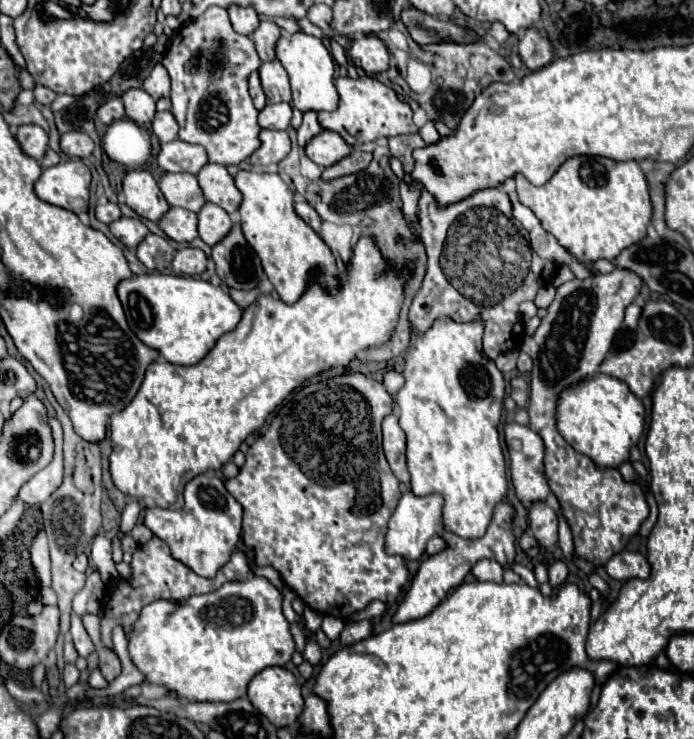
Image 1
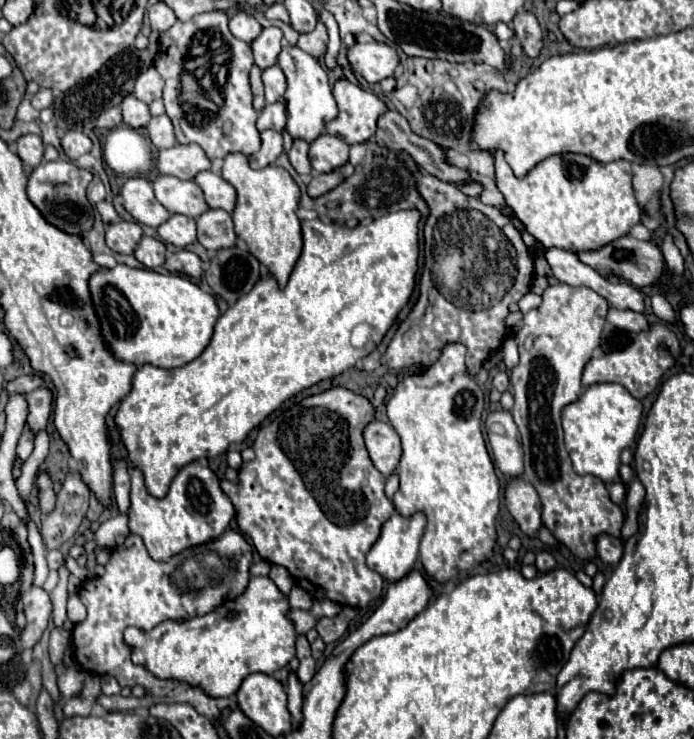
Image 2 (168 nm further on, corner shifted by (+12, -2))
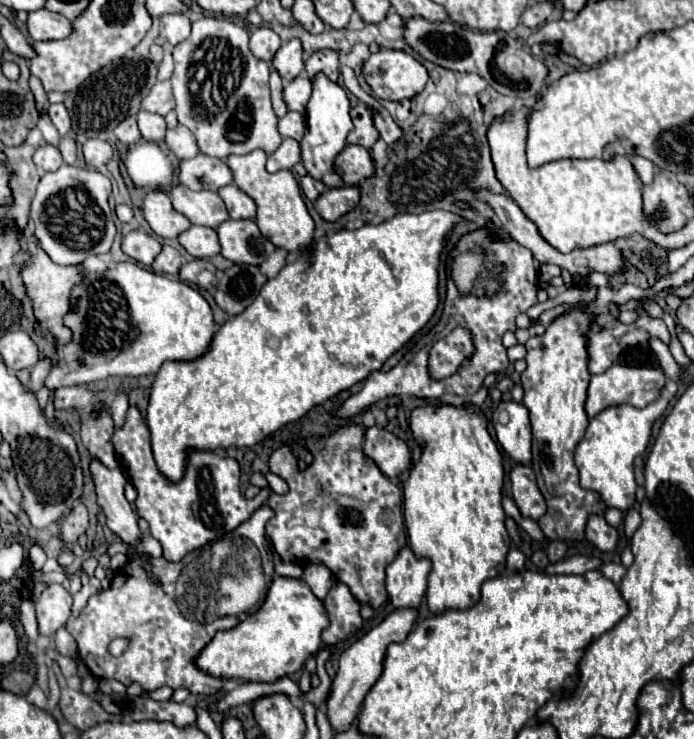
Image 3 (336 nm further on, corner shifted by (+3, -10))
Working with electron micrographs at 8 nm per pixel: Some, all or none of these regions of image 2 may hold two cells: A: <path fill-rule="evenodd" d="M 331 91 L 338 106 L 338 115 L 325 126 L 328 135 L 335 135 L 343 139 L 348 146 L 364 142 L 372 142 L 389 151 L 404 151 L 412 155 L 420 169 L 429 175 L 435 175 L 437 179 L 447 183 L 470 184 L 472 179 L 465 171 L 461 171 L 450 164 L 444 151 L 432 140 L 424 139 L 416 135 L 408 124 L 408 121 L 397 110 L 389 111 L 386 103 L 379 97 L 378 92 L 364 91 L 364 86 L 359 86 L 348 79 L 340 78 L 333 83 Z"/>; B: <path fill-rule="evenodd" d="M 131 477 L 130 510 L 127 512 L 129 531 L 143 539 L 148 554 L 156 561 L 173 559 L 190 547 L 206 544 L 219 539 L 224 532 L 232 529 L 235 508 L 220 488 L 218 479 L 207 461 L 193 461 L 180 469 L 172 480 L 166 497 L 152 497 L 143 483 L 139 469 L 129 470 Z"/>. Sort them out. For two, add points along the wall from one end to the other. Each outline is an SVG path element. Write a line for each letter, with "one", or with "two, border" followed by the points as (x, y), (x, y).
A: two, border (388, 110), (376, 120), (374, 140)
B: one

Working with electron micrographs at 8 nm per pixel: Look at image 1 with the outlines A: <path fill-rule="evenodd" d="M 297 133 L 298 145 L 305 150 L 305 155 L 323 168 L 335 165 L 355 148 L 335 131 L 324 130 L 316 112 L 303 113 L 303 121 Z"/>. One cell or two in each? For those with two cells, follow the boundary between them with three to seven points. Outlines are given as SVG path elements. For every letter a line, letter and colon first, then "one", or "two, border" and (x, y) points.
A: two, border (325, 130), (314, 136), (306, 144), (305, 149)

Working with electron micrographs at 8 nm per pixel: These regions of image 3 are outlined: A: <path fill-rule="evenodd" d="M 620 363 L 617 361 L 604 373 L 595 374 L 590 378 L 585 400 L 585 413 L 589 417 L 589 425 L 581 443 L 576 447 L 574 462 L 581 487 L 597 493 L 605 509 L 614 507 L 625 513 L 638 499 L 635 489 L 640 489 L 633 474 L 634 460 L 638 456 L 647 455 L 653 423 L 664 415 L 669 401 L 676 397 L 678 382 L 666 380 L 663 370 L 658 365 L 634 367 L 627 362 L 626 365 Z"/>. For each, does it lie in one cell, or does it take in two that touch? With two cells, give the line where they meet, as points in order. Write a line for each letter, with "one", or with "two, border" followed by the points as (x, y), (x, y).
A: two, border (666, 380), (658, 396), (646, 405), (637, 407), (623, 403), (607, 406), (589, 420)

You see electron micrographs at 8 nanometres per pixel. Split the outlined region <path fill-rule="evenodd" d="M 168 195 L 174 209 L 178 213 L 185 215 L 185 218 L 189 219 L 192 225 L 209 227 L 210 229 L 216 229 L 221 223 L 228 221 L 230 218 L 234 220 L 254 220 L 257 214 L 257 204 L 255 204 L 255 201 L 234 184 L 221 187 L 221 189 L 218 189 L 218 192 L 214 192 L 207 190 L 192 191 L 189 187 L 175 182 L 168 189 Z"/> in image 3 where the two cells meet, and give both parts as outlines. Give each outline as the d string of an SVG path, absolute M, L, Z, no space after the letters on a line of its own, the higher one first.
M174 183L168 189L174 209L185 215L192 225L216 229L230 219L227 207L218 192L192 191L189 187Z
M227 185L218 189L218 193L223 199L230 218L234 220L251 219L257 214L257 204L246 195L237 185Z

